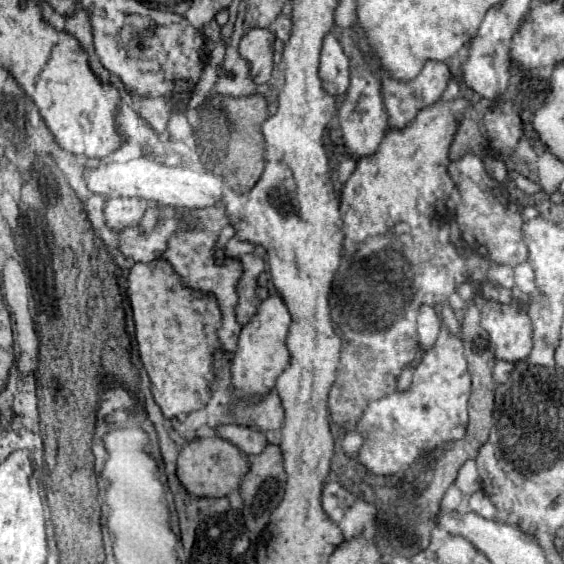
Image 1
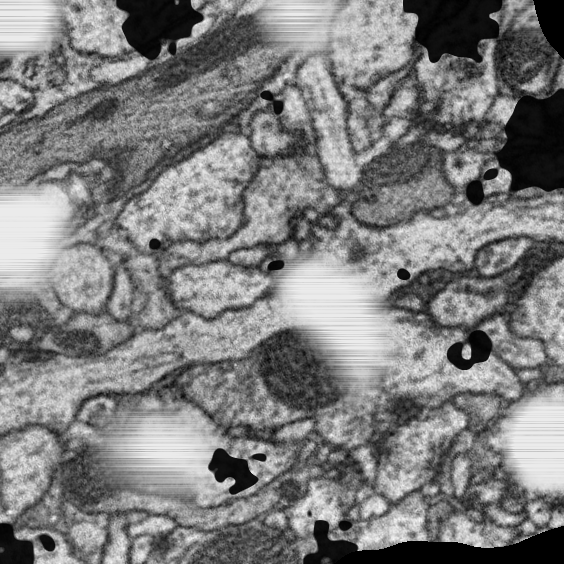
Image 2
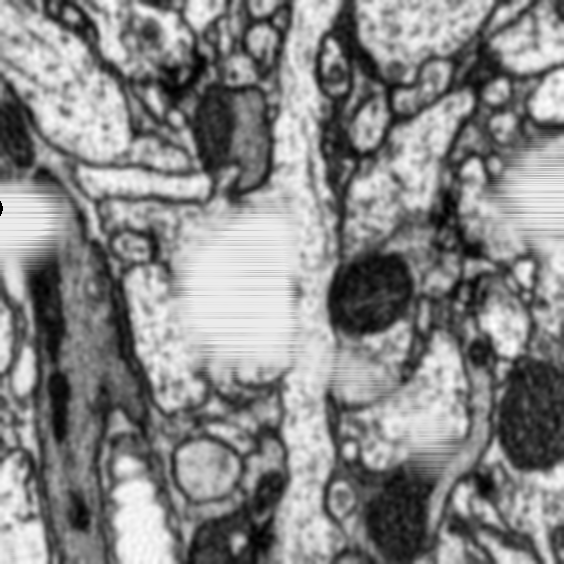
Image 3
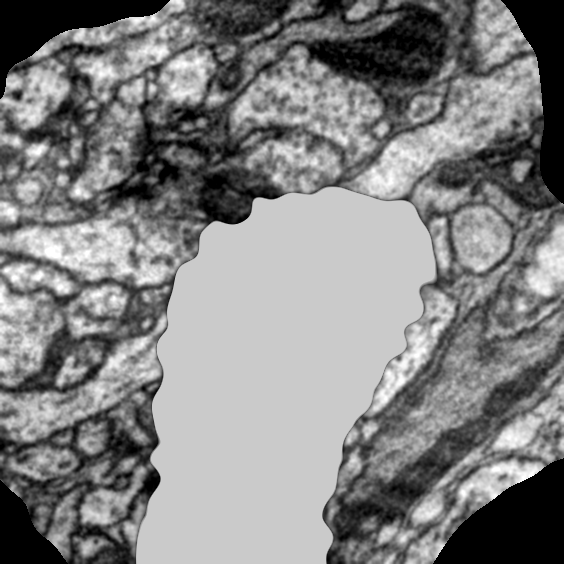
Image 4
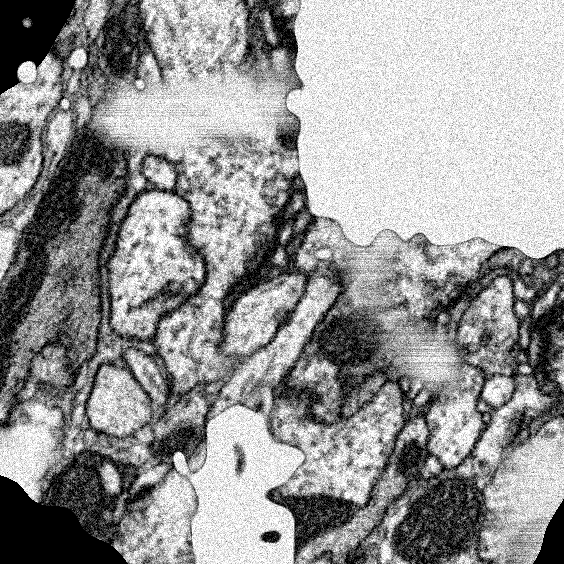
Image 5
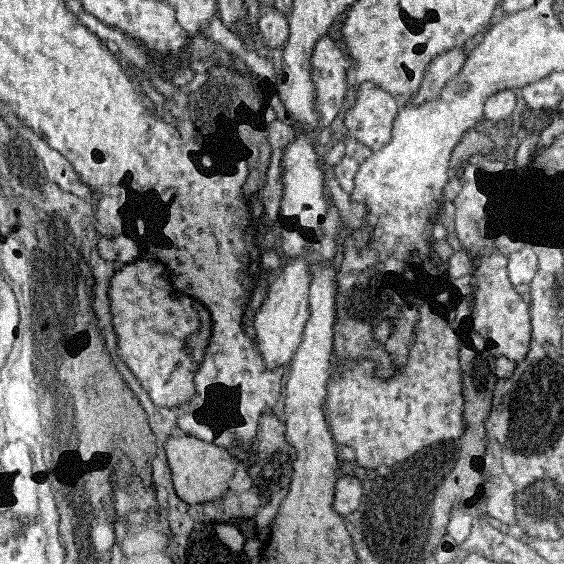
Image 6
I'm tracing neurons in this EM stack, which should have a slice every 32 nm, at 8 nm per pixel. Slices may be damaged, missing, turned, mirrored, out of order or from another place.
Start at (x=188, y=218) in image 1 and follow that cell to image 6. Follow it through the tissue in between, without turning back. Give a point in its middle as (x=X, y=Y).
(x=124, y=249)

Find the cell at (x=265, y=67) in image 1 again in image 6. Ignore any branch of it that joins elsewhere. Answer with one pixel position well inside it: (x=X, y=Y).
(x=274, y=27)

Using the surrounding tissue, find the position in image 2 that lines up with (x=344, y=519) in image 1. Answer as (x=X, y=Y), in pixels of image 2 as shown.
(x=81, y=423)

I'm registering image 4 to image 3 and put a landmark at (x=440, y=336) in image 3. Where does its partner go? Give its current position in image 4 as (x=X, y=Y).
(x=235, y=122)

